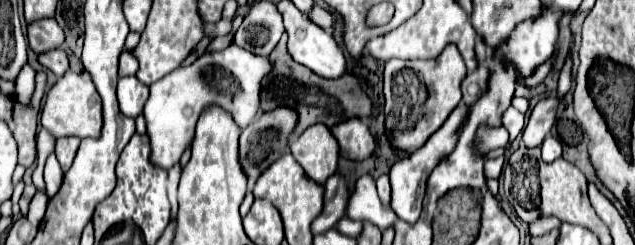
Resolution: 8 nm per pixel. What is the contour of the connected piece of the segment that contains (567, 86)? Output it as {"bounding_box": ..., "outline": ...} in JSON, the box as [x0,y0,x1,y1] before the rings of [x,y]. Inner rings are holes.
{"bounding_box":[557,62,573,96],"outline":[[[567,62],[563,66],[563,70],[561,70],[561,78],[559,78],[557,92],[561,92],[561,96],[563,96],[563,92],[567,94],[571,90],[571,84],[573,84],[573,78],[571,78],[571,62]]]}

